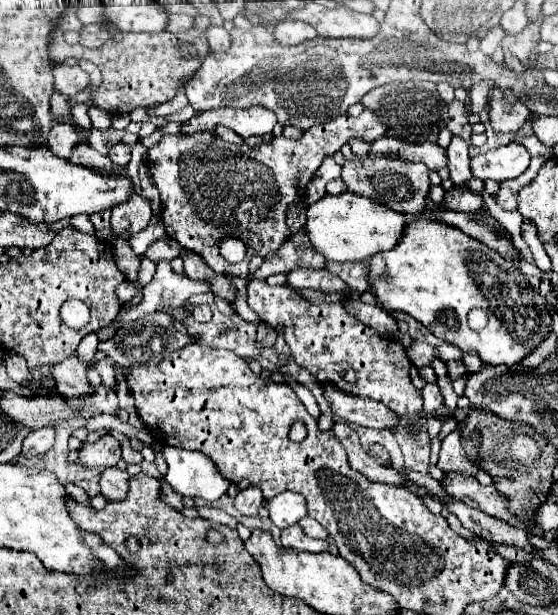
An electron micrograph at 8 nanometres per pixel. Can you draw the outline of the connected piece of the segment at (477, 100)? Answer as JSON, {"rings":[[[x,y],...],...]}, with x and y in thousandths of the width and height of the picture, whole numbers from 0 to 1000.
{"rings":[[[866,128],[866,135],[855,135],[844,145],[844,171],[848,171],[848,184],[858,184],[869,177],[873,171],[873,158],[876,158],[876,141],[880,141],[880,128]]]}

